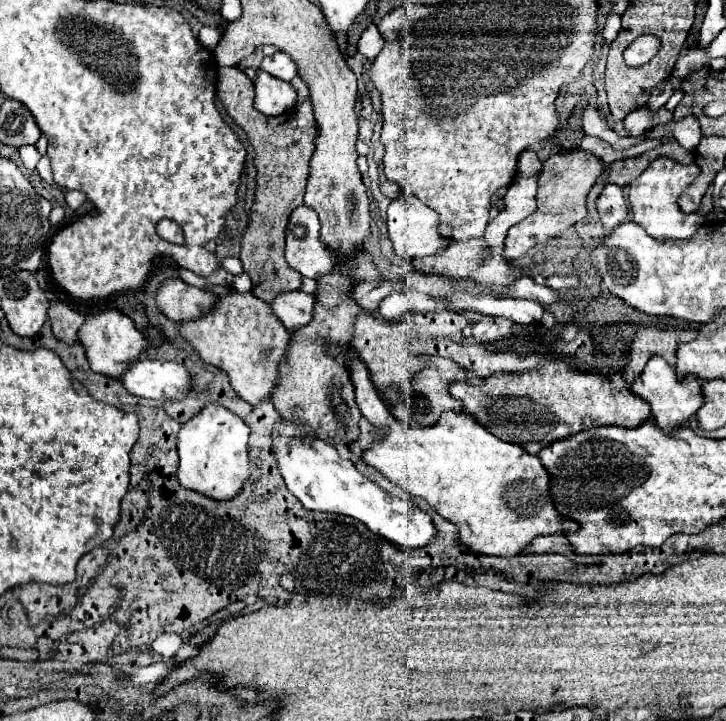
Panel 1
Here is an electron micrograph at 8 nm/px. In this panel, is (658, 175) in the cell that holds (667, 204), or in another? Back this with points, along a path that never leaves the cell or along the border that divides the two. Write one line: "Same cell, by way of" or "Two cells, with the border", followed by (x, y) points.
Same cell, by way of (662, 190)

